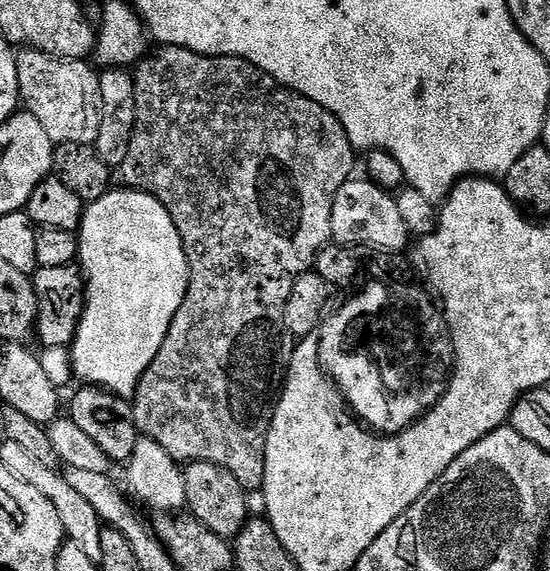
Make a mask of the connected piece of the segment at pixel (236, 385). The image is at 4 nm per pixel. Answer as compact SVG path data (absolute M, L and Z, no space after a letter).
M166 45L158 48L156 51L158 53L150 52L148 55L142 57L135 66L135 72L133 73L133 82L135 83L135 131L131 139L131 151L127 151L127 159L123 159L123 163L116 166L115 177L116 180L117 177L121 180L118 182L124 188L137 189L141 193L150 193L152 197L162 201L165 208L168 209L171 219L179 231L181 242L187 255L187 263L189 264L189 290L185 296L183 307L179 307L175 319L171 323L167 339L163 339L163 347L159 347L159 355L155 355L151 367L147 367L143 379L137 384L137 392L131 401L133 418L137 424L138 434L150 437L151 440L159 443L163 447L163 451L167 451L167 455L171 455L177 462L206 461L207 463L215 463L219 467L231 471L231 475L235 475L235 479L239 479L239 483L246 491L253 491L253 489L260 490L265 483L265 448L267 447L267 435L269 434L269 428L277 410L277 400L280 399L281 390L285 387L285 375L287 372L287 348L285 349L285 344L291 341L289 328L285 326L285 308L287 307L287 301L291 299L291 291L295 287L295 283L304 273L310 272L314 268L318 252L330 244L333 236L333 232L331 231L331 207L335 203L335 195L339 195L339 187L343 187L354 176L353 156L355 156L355 150L353 144L347 139L347 131L343 131L341 120L331 111L319 107L319 103L315 103L311 99L299 95L295 90L287 88L286 85L280 85L274 77L267 75L259 67L251 64L250 61L243 60L242 57L204 57L195 51L184 49L183 47L175 47L174 45Z

